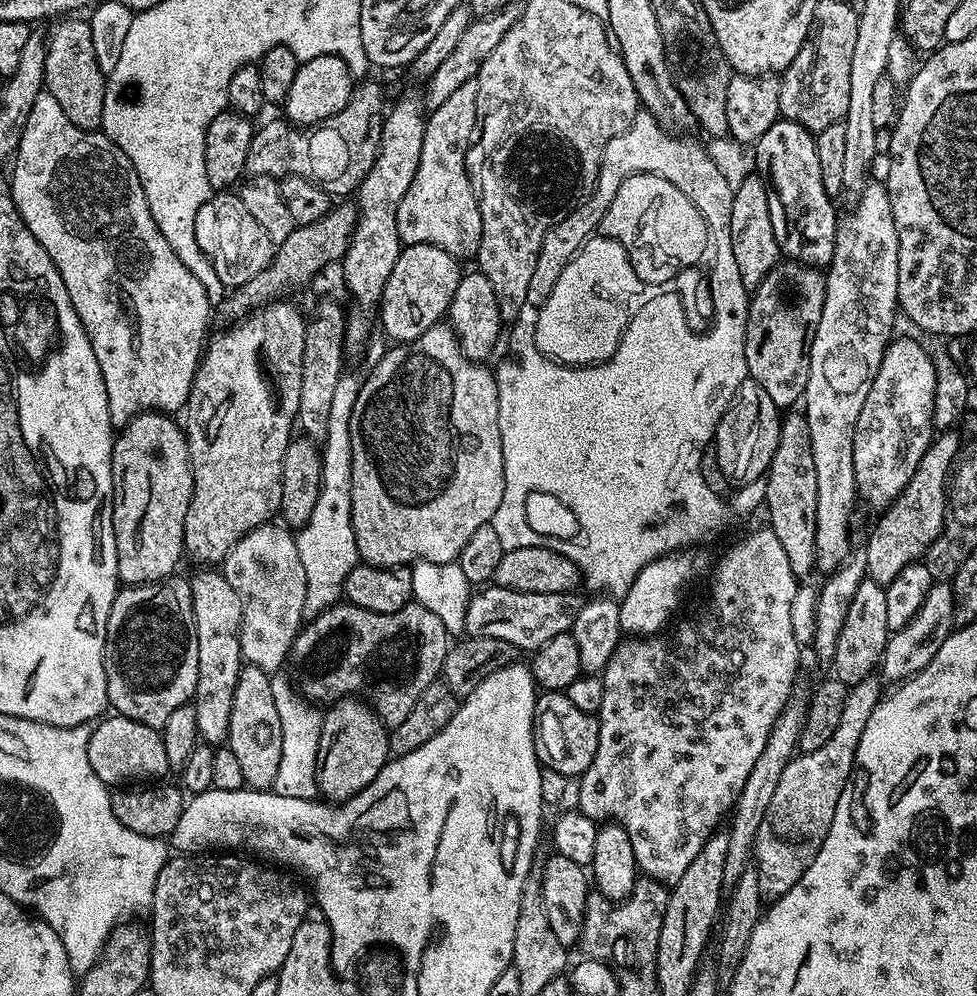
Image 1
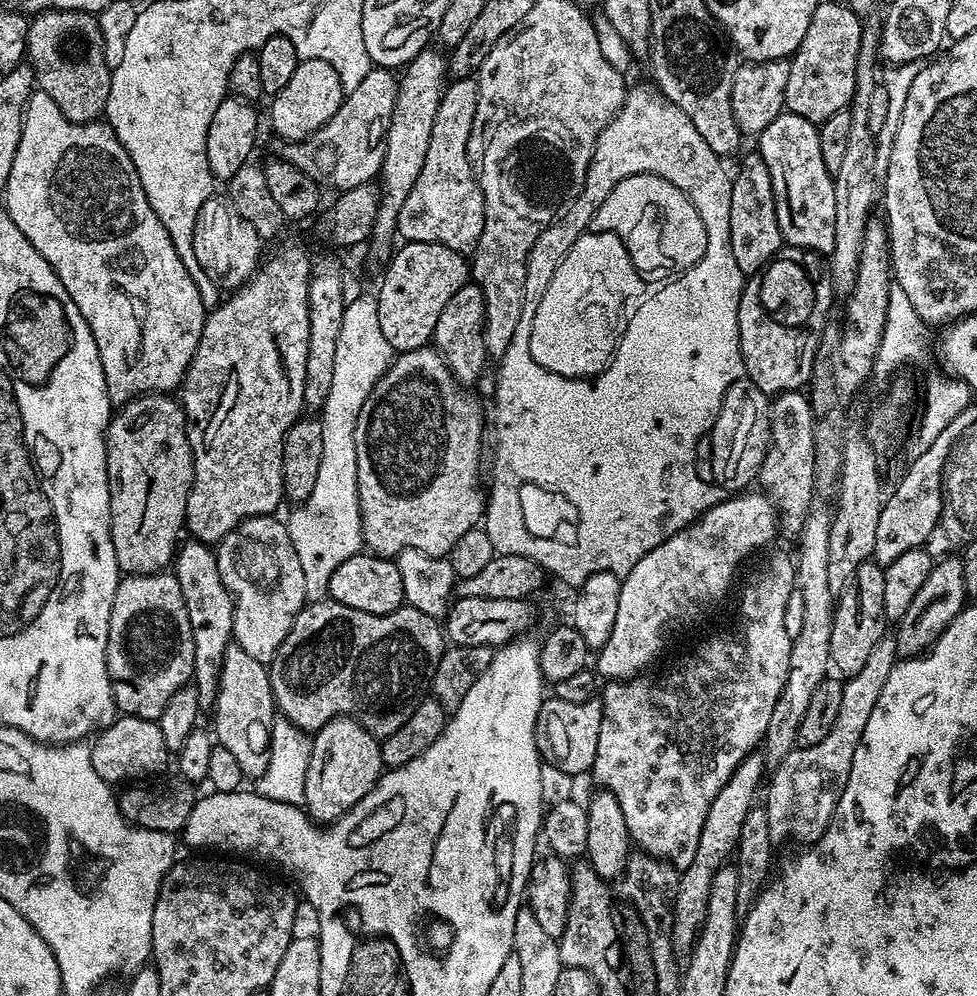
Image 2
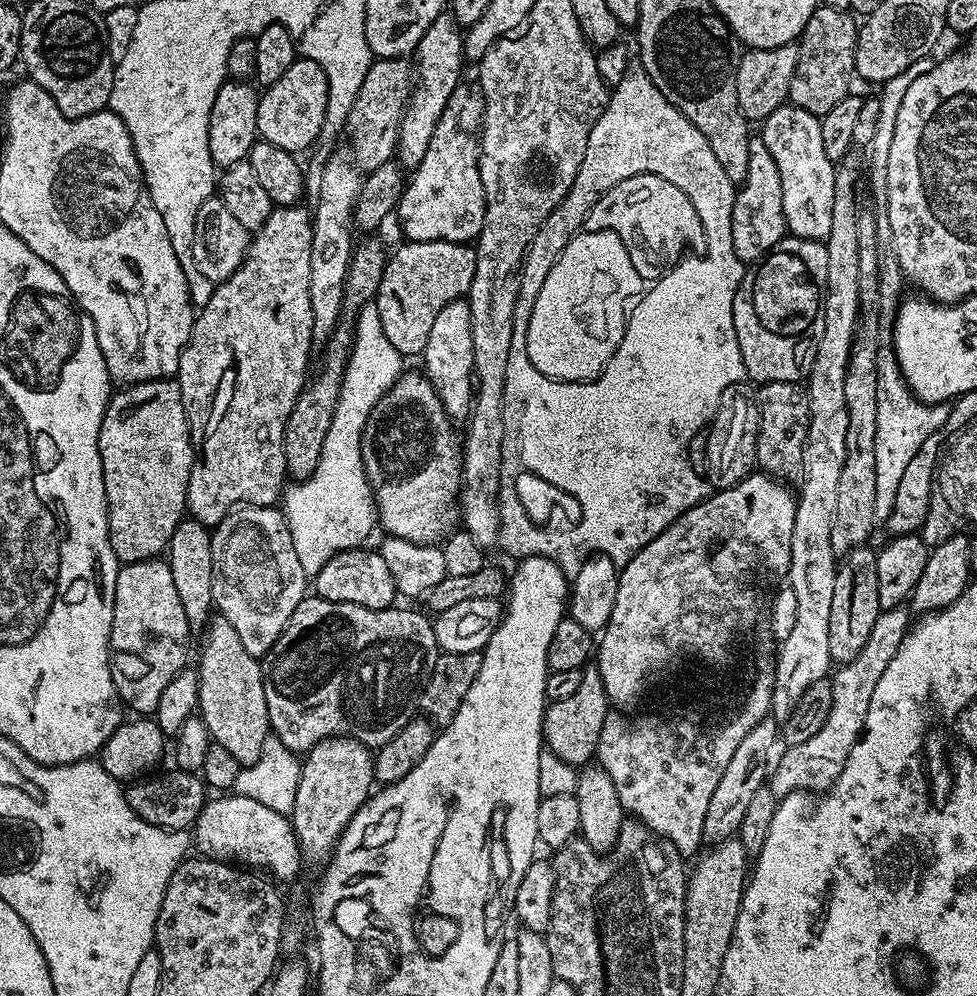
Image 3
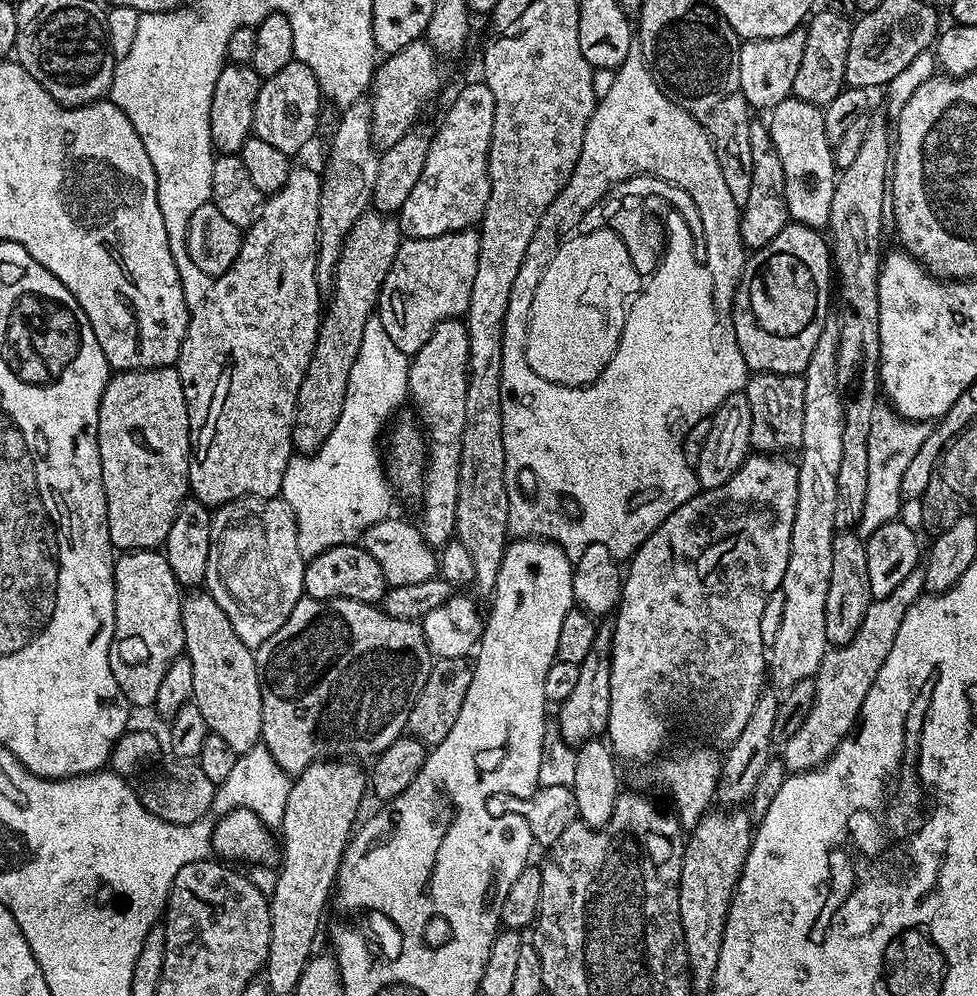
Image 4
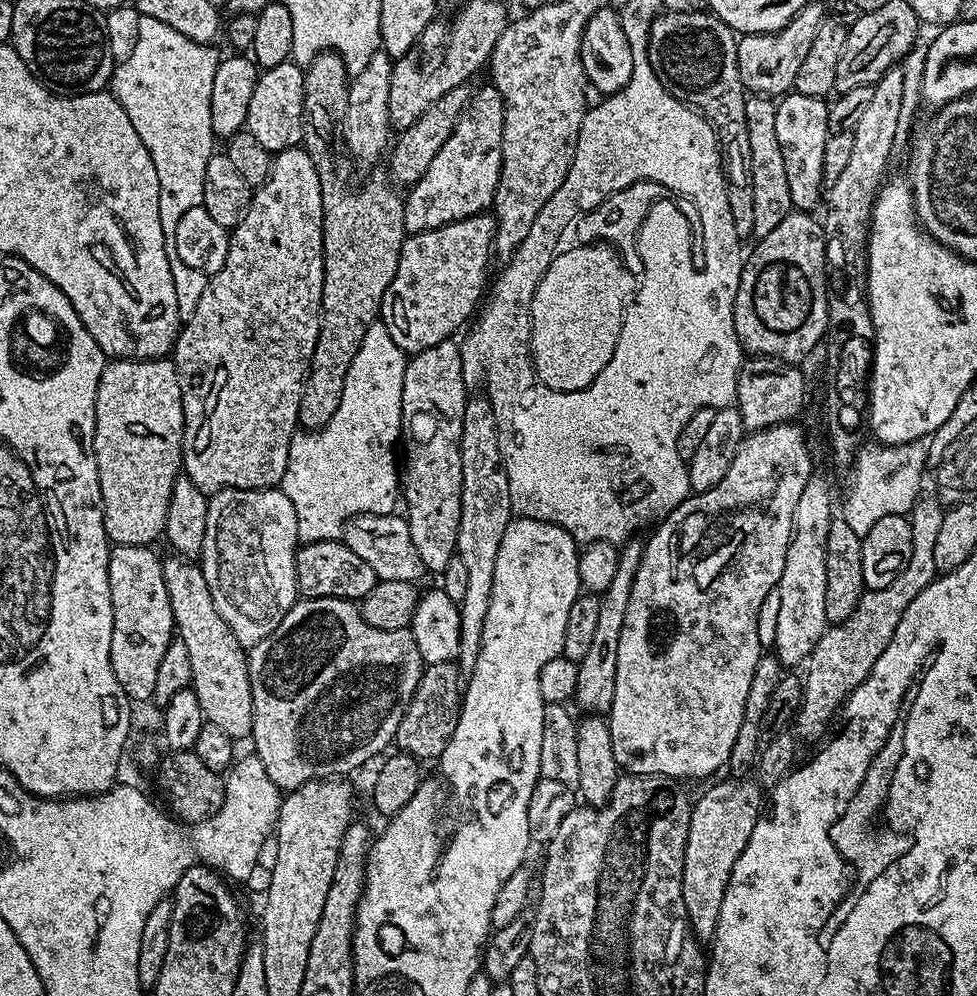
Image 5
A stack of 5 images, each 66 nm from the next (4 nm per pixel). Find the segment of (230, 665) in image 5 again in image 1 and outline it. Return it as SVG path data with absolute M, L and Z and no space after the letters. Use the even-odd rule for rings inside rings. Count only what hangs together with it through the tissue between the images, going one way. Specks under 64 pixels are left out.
M251 666L241 667L238 686L234 690L234 706L230 710L226 746L238 757L247 787L268 790L275 785L278 762L282 762L282 722L278 718L278 706L274 706L269 673Z

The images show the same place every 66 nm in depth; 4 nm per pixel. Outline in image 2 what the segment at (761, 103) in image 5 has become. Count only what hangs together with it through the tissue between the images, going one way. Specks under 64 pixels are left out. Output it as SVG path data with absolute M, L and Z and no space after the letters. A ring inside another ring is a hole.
M745 151L744 165L731 177L732 189L730 190L730 250L734 254L734 262L738 262L738 270L746 274L760 271L772 260L775 260L782 241L778 230L778 214L774 202L774 182L770 182L770 170L766 170L766 162L760 157L759 151Z

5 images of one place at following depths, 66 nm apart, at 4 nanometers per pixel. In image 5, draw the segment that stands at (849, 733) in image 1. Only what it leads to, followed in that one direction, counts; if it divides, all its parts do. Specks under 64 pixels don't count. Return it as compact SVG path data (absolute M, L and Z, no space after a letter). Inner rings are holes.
M918 499L910 511L912 553L910 562L904 567L902 574L898 574L898 578L894 578L894 582L882 590L866 590L862 594L858 606L854 606L854 614L850 614L850 618L846 618L841 624L825 628L824 633L817 638L814 650L809 654L806 667L803 669L805 672L802 672L804 696L800 700L800 706L794 719L794 732L801 741L803 741L802 739L816 740L823 734L824 724L830 723L832 715L835 712L837 715L843 709L848 693L858 686L862 686L862 682L866 682L870 670L874 670L874 662L878 662L878 658L882 658L882 650L886 650L886 646L890 646L890 638L894 638L894 630L898 626L898 622L902 622L902 614L906 614L906 606L910 606L910 602L914 602L914 598L918 598L918 594L922 594L922 590L926 590L926 586L930 586L936 579L938 573L934 566L934 542L938 539L938 529L942 527L944 513L945 509L939 499Z

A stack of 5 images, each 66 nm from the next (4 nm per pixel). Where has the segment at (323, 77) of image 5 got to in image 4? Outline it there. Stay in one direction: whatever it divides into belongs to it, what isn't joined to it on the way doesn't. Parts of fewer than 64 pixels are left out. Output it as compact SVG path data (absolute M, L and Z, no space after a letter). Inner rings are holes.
M375 210L360 216L350 234L346 234L332 291L322 312L310 366L306 366L302 386L298 386L296 413L292 423L292 447L297 453L317 452L322 442L330 438L330 430L334 430L338 418L342 418L342 402L346 402L347 382L361 349L366 322L377 311L382 282L386 282L386 274L390 274L390 266L401 243L399 223Z

